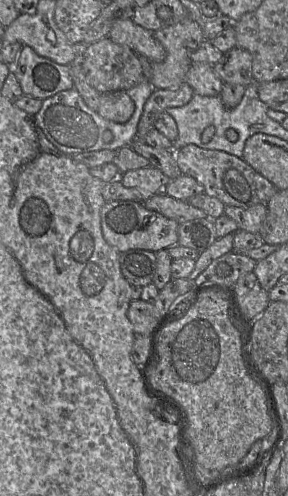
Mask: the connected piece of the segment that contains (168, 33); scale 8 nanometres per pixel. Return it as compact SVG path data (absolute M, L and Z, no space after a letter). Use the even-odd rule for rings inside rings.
M187 17L174 25L154 31L153 35L163 46L165 58L161 62L152 63L149 82L154 89L176 90L185 83L186 74L192 64L191 52L206 40L203 28L192 18Z

